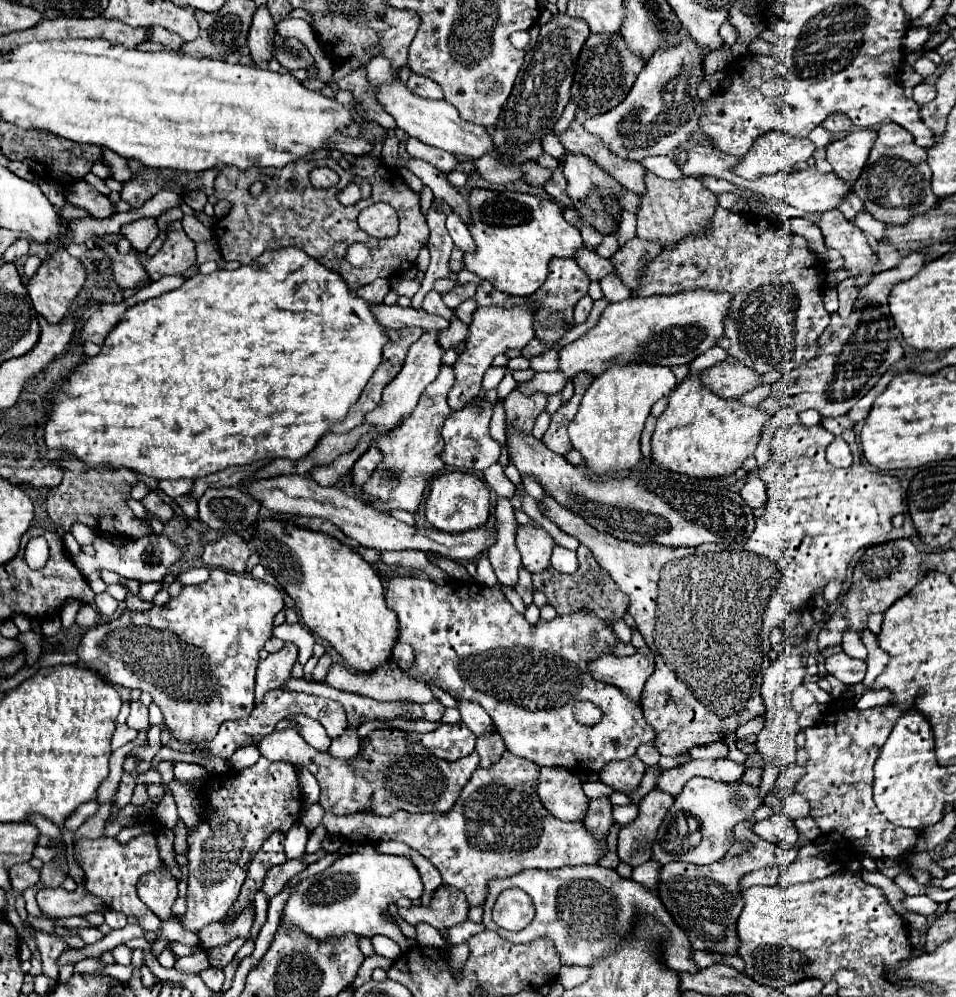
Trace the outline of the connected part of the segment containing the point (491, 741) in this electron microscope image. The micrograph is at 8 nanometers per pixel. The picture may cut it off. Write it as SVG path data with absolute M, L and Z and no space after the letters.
M487 730L483 736L479 736L477 738L477 746L475 746L475 750L479 752L479 756L481 756L481 768L489 768L489 766L493 766L499 758L501 758L501 754L507 750L505 748L505 744L503 744L503 738L495 732L495 730Z

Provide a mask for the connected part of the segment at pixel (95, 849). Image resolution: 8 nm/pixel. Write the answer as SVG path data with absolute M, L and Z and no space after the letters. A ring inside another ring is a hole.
M145 834L139 838L129 840L127 844L117 842L115 838L102 837L95 840L77 840L73 844L73 856L81 864L85 872L85 886L87 890L101 898L107 908L119 910L125 916L135 916L139 926L145 931L157 932L161 926L161 920L145 905L137 896L137 880L145 872L153 872L161 868L161 858L157 850L155 834Z

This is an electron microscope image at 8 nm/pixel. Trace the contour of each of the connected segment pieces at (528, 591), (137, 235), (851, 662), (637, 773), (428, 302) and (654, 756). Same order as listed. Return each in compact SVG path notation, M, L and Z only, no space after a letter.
M521 568L519 570L519 584L517 584L517 594L521 596L521 600L525 602L525 606L529 606L533 602L533 584L531 584L531 574Z
M141 218L141 220L121 226L121 234L131 242L131 246L137 252L145 252L147 246L157 238L159 228L157 228L155 218Z
M845 652L829 656L825 660L825 666L831 676L835 676L837 680L841 680L843 684L849 684L849 686L859 684L865 678L865 662L849 658Z
M631 756L631 758L625 758L625 760L609 762L599 772L599 778L601 778L603 784L611 786L613 790L629 794L631 790L635 790L639 786L645 770L647 770L647 766L637 756Z
M431 290L431 292L429 292L425 298L423 298L423 304L421 304L421 308L423 308L425 312L437 314L437 316L443 316L443 318L449 318L449 320L453 320L453 318L455 318L453 310L449 310L449 308L443 304L441 296L439 296L435 290Z
M641 744L637 748L637 756L647 764L647 766L655 766L661 758L661 754L657 754L657 748L653 744Z

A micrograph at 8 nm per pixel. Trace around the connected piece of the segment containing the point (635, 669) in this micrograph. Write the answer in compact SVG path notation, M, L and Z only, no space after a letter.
M639 652L623 658L617 658L613 654L601 654L599 658L589 662L589 670L595 680L613 684L627 692L633 702L639 702L643 684L655 670L655 660L653 656L645 656Z

